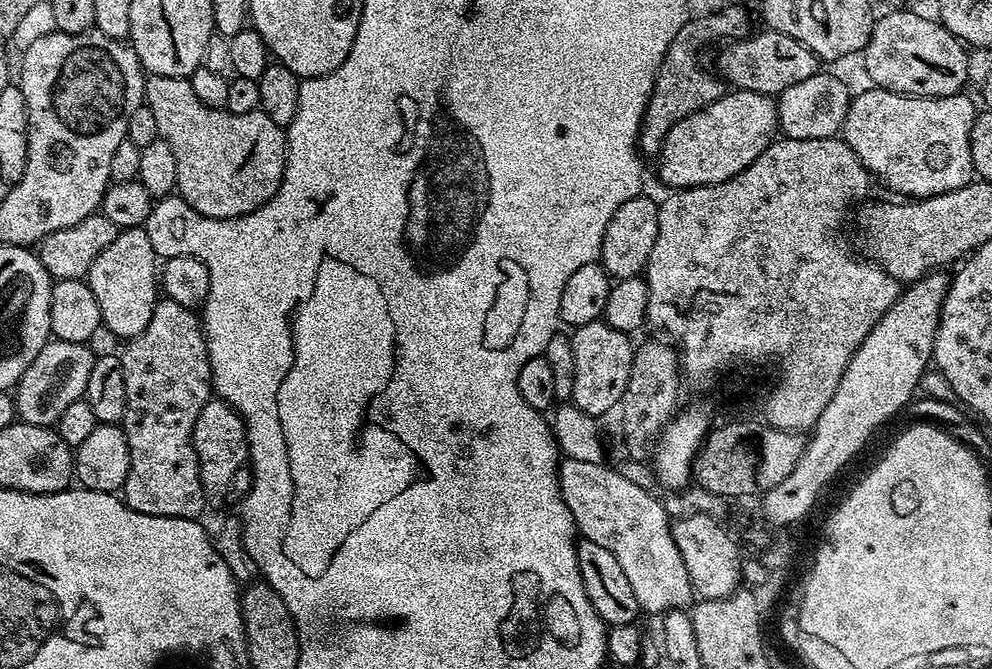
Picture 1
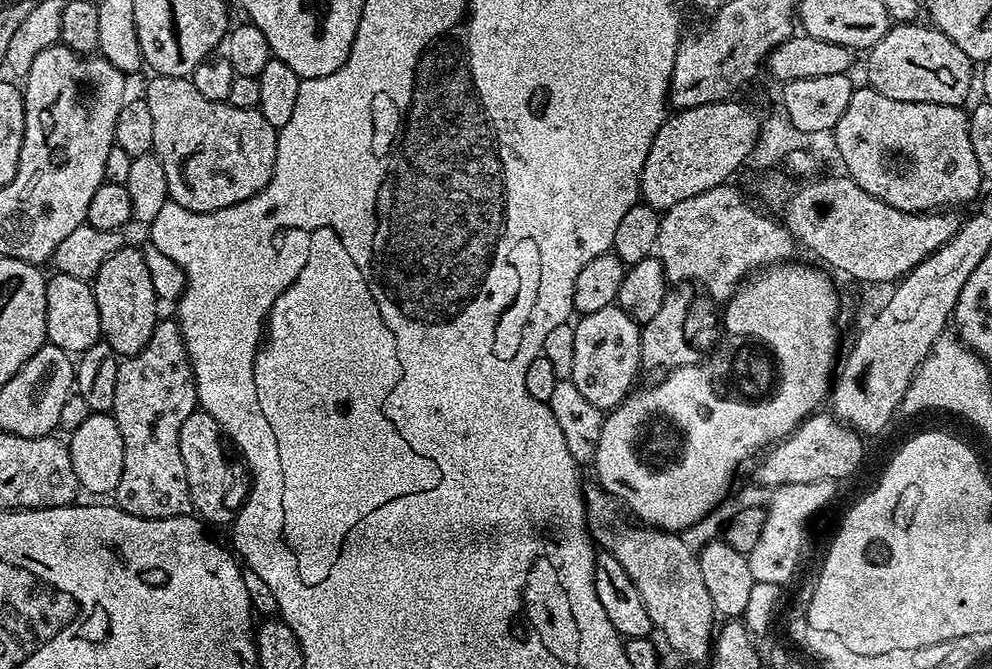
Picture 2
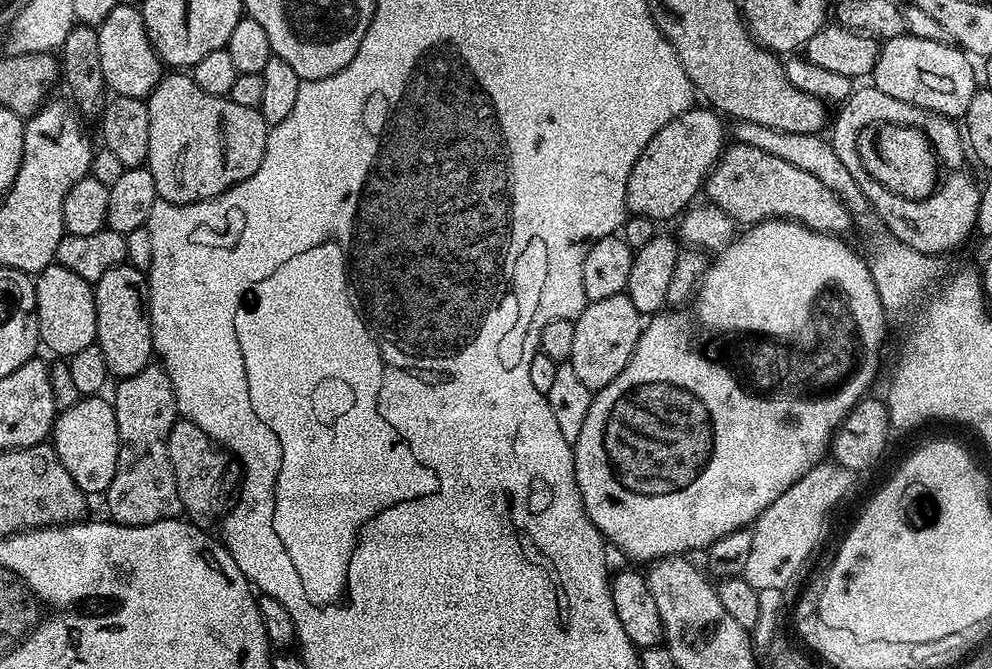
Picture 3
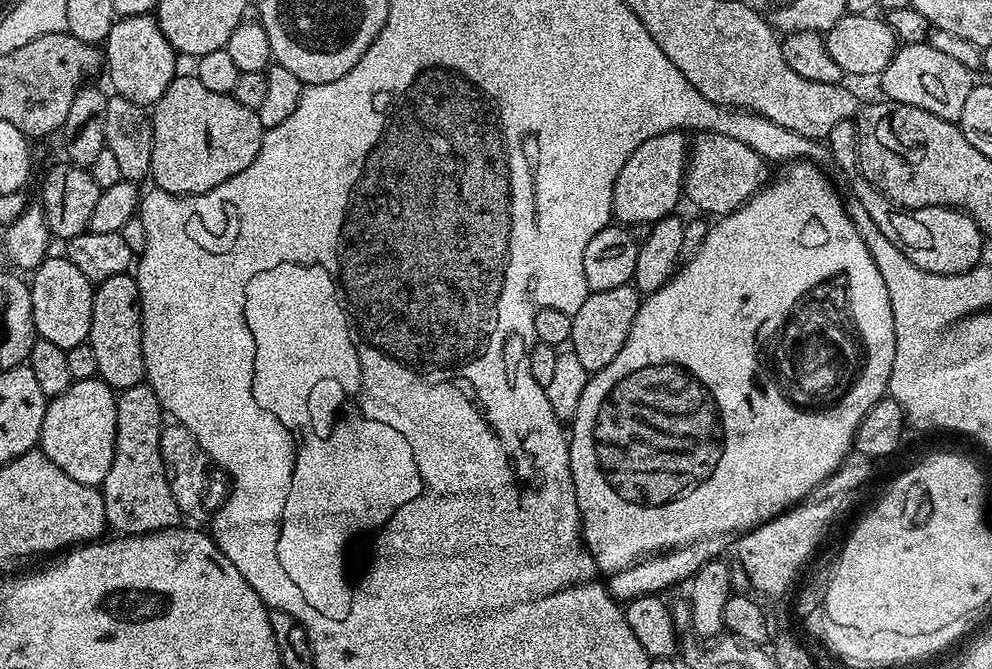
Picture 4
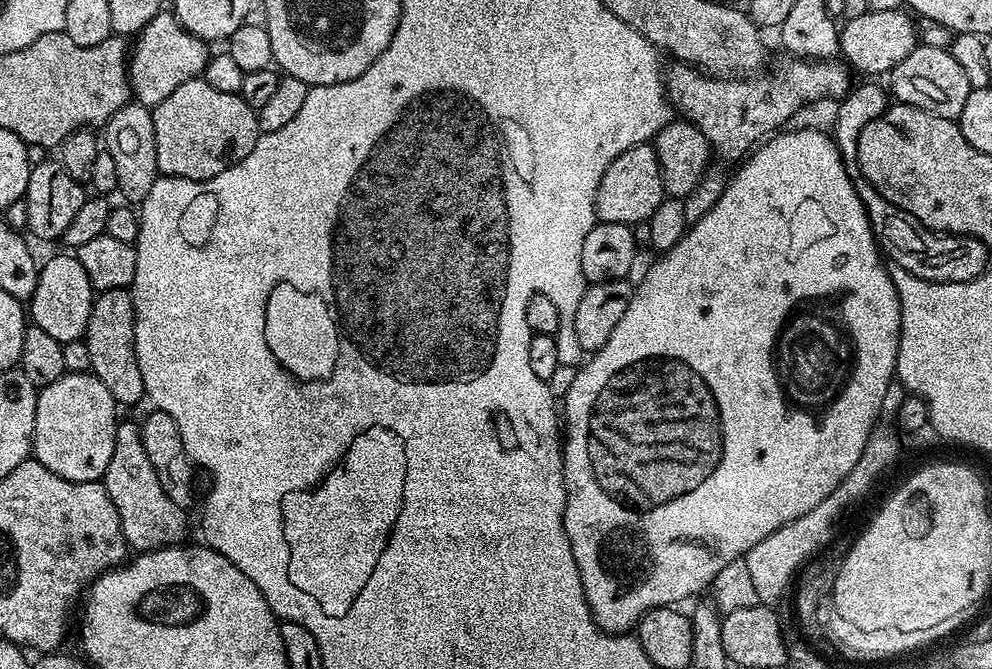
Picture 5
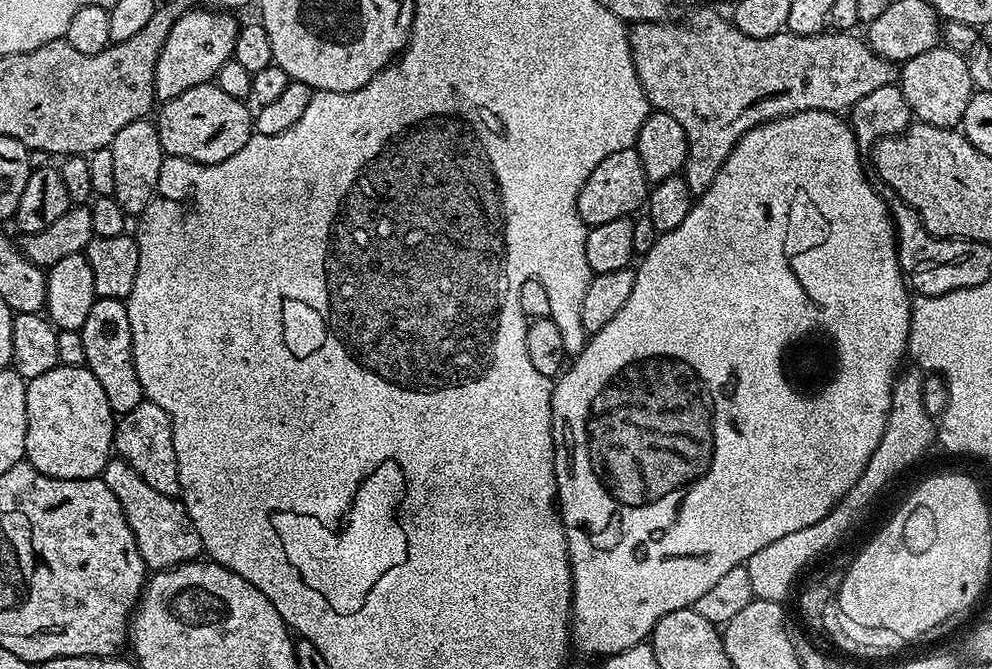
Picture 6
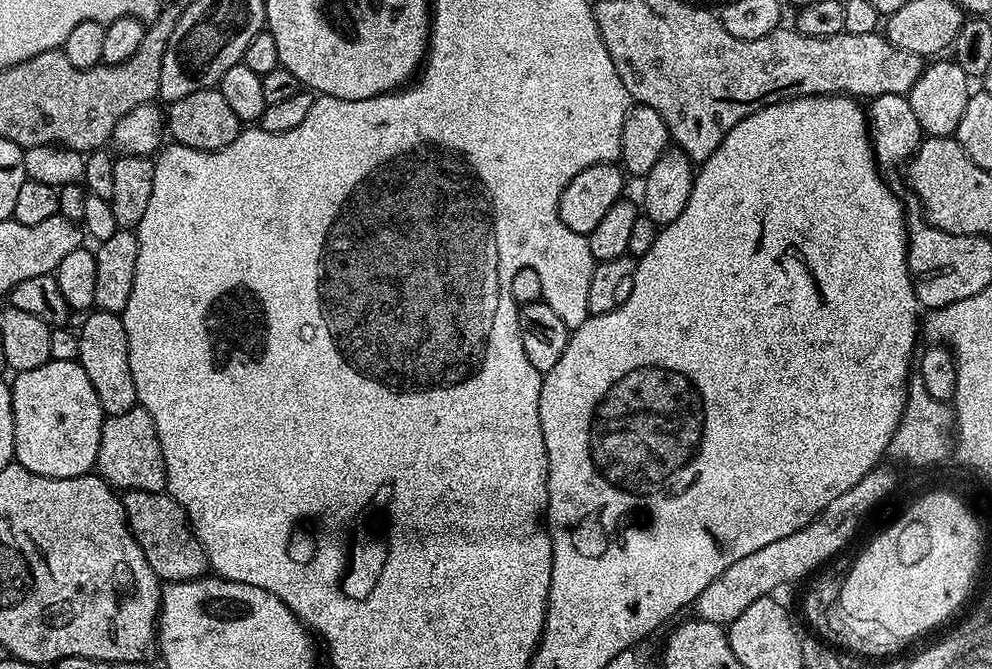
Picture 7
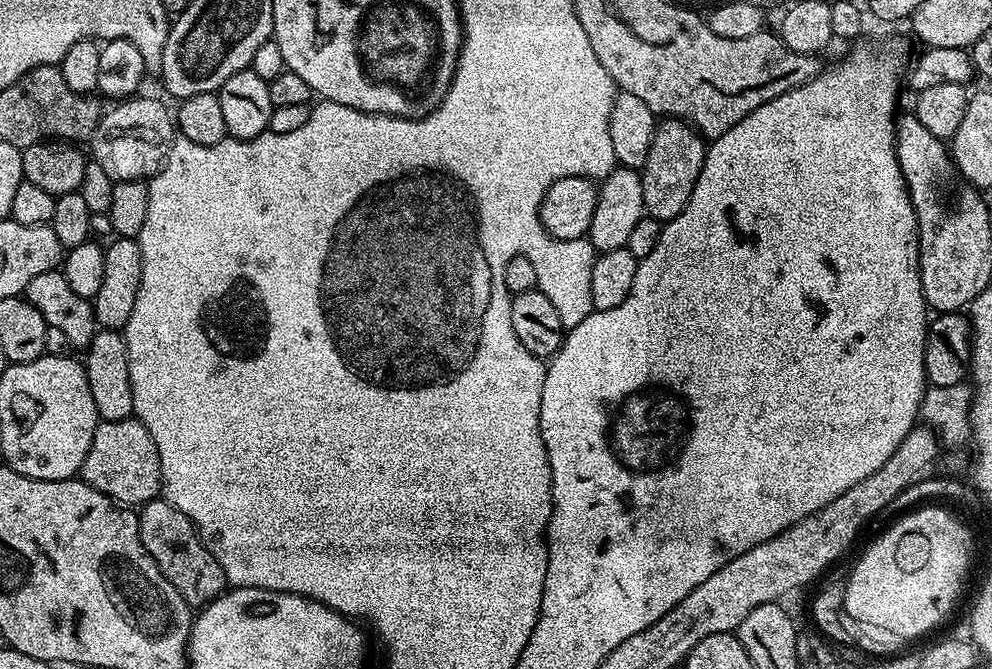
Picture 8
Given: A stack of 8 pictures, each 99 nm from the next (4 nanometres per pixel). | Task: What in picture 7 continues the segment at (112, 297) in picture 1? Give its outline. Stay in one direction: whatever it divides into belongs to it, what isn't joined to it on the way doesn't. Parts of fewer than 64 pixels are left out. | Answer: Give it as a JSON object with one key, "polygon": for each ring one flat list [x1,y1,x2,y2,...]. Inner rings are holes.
{"polygon":[[92,310,83,320,84,325,78,328,78,363,82,370,86,370,86,378,90,378,90,386,94,386,94,394,98,394,102,410,108,416,126,414,126,410,137,407,138,401,134,390,134,374,130,374,130,354,123,319,114,312]]}

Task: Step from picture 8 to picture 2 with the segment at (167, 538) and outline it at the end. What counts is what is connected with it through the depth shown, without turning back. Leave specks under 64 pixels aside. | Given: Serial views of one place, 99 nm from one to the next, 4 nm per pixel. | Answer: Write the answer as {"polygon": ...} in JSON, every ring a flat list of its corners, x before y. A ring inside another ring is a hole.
{"polygon":[[161,319,150,334,150,342,133,356,123,357,118,366,118,382,114,385,114,406,110,413,118,422,118,434,122,434,122,478,114,493,114,503,126,514,134,514,143,520,165,520,175,516,187,516,193,511,190,486,186,482,186,466,182,463,182,450,178,450,178,434,182,422,197,411,196,379,192,363,175,319]]}

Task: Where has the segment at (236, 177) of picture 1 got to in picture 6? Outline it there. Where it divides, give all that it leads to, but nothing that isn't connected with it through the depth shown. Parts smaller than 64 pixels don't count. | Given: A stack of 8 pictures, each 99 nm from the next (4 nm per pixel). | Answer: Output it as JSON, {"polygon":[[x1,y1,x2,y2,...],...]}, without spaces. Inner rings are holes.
{"polygon":[[214,82,190,86,190,90,182,90,182,94,163,101,159,108,154,123,165,156,186,158,199,164,226,162,226,158,238,154,254,135,253,109,243,100,230,98]]}

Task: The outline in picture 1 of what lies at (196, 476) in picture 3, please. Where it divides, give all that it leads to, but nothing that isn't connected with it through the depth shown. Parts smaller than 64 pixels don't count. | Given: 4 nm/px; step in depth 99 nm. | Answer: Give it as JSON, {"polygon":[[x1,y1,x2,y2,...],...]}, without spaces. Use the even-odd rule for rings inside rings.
{"polygon":[[213,398,202,406,202,414,194,422,192,445,198,454,200,481,205,501,220,500,228,492,232,479,240,472,240,467,249,463,248,431,244,417,235,412,225,400]]}

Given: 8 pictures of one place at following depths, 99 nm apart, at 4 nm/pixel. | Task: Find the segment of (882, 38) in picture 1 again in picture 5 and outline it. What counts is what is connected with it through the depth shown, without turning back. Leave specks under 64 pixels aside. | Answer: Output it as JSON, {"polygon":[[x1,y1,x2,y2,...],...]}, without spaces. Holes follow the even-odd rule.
{"polygon":[[917,46,892,69,890,79,892,79,891,95,899,103,918,106,947,120,959,118,962,106,966,106,966,98,972,92,972,88,966,82,962,66,954,62,951,51,946,48,934,50,934,46]]}

